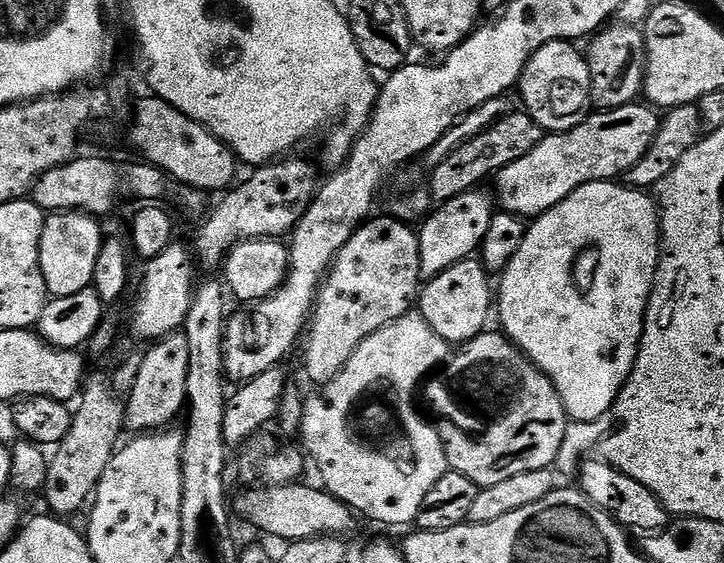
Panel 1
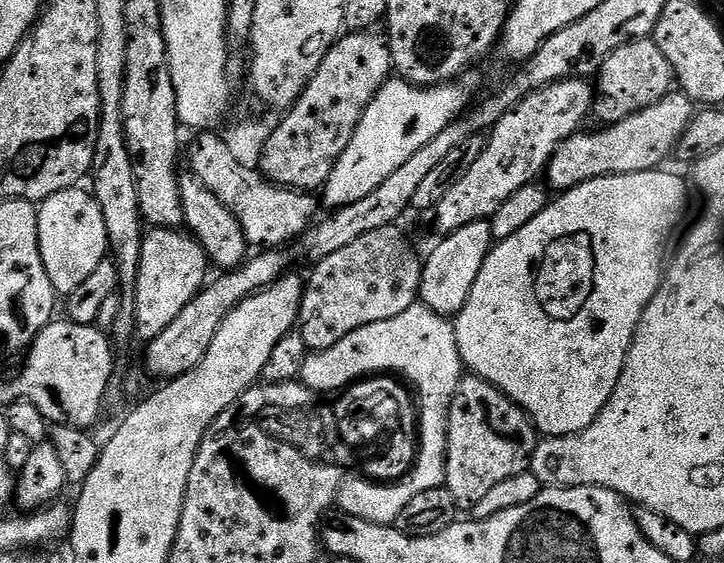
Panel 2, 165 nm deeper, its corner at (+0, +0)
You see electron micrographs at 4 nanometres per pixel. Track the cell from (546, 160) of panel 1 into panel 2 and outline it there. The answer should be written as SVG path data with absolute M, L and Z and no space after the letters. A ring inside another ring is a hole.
M673 90L654 106L646 106L646 110L638 110L638 114L617 124L601 127L601 132L581 130L562 142L560 149L552 155L546 169L547 187L557 193L568 192L594 178L659 169L663 165L660 163L675 153L676 145L690 126L693 115L694 101L684 92Z

